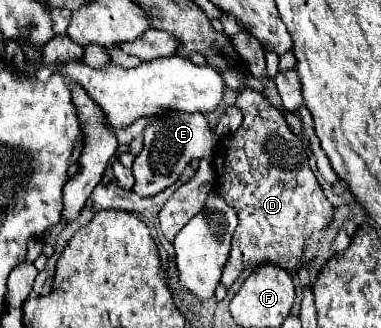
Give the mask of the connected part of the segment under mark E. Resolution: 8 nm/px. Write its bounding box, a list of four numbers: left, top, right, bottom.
[131,113,219,197]

